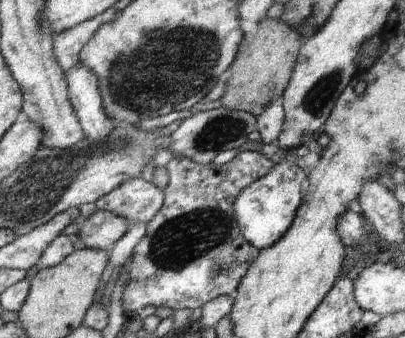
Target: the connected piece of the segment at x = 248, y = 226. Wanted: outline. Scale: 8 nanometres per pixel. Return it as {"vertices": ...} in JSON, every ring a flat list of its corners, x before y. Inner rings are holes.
{"vertices":[[295,150,287,152,287,156,283,157,264,177,259,177,258,181,253,182,237,197,236,219,240,223,241,232,259,250,273,246,284,237,303,204,301,182,308,171,297,166,297,158]]}

